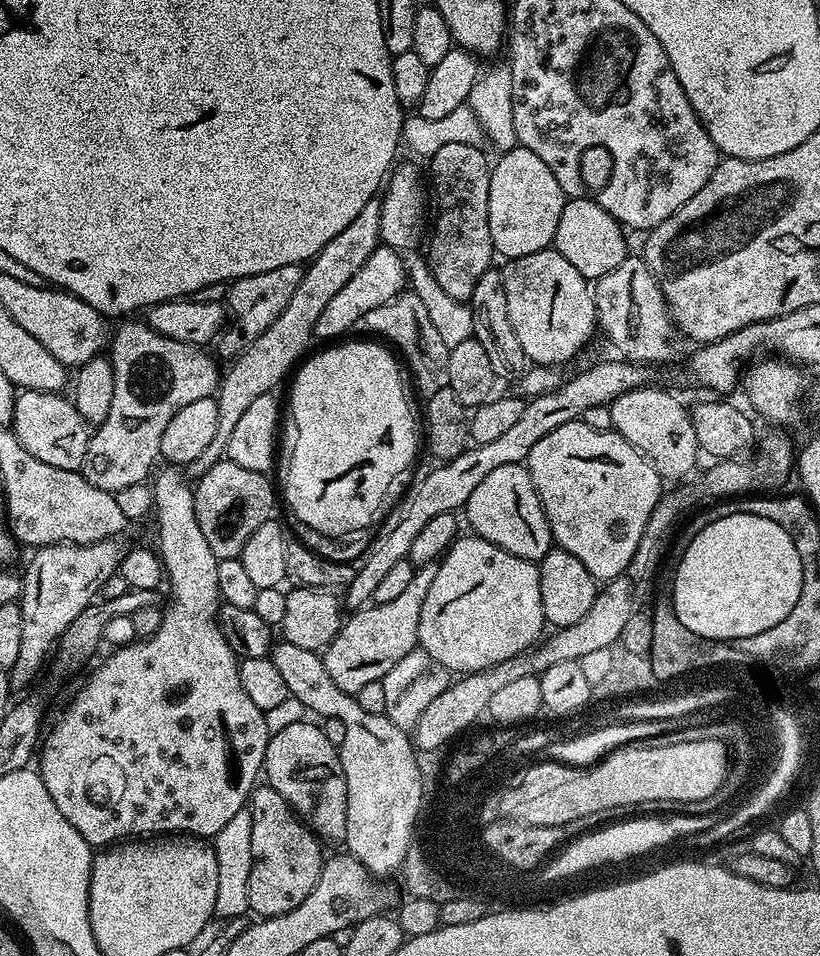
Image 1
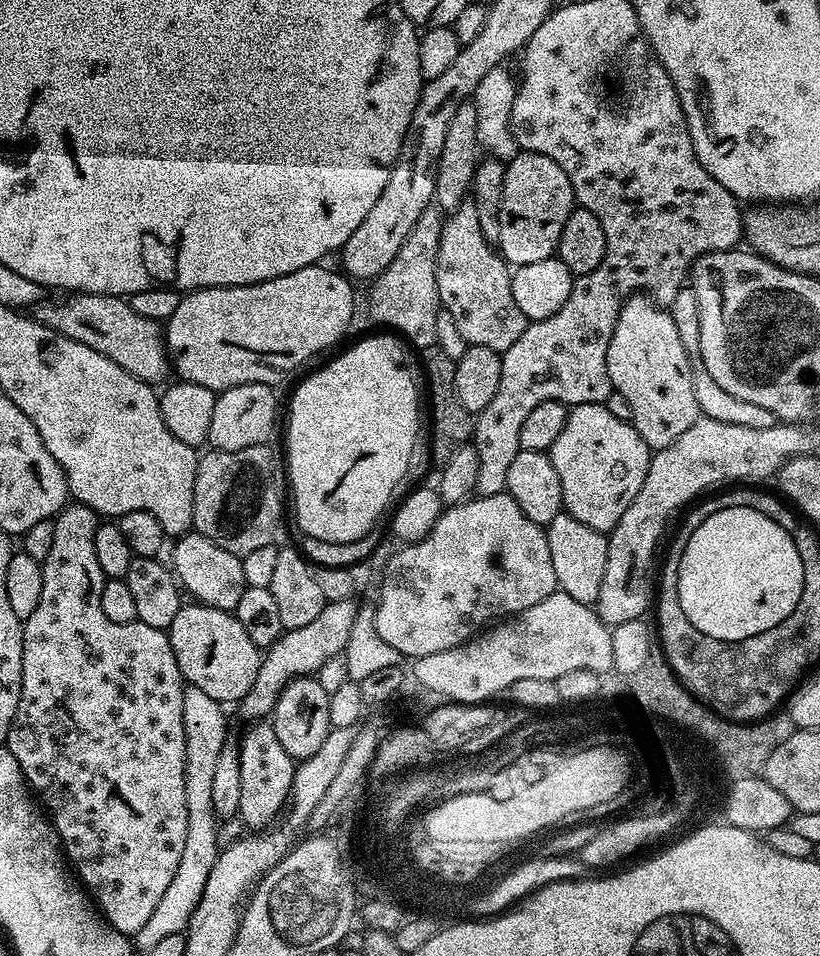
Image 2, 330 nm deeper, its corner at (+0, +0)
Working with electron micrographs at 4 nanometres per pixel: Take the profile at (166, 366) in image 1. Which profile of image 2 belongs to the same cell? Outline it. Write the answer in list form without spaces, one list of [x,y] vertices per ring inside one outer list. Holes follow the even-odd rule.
[[[72,502],[60,509],[55,521],[54,546],[50,546],[50,554],[46,554],[42,562],[42,598],[38,598],[38,607],[34,614],[23,621],[22,694],[16,717],[8,731],[6,747],[10,754],[14,754],[14,758],[18,758],[18,766],[22,766],[22,774],[28,781],[28,787],[46,809],[60,838],[65,857],[74,869],[79,883],[90,893],[95,907],[104,919],[123,936],[132,938],[136,932],[142,930],[142,926],[154,913],[155,906],[161,902],[162,894],[177,873],[178,862],[185,849],[187,806],[183,772],[186,762],[186,731],[183,729],[182,710],[186,681],[178,670],[174,650],[166,646],[165,629],[144,625],[139,620],[125,624],[110,622],[110,618],[102,614],[102,586],[106,577],[102,566],[98,566],[98,557],[94,555],[94,534],[102,523],[101,517],[85,504]]]

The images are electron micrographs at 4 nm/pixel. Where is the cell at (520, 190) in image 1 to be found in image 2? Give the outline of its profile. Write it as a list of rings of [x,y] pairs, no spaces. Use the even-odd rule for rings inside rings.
[[[517,151],[504,170],[500,255],[512,266],[549,259],[559,249],[562,226],[566,226],[566,218],[570,218],[573,207],[570,178],[566,178],[562,166],[537,152]]]

